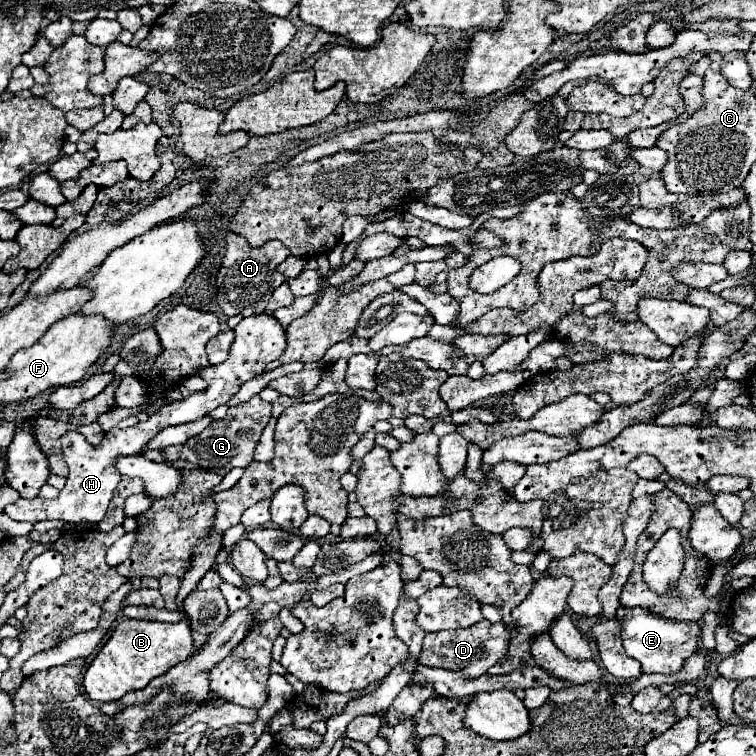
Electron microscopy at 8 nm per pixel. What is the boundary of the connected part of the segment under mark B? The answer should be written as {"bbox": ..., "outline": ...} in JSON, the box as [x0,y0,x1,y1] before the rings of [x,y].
{"bbox":[83,620,195,702],"outline":[[[125,620],[121,622],[95,660],[89,664],[83,688],[91,700],[111,702],[119,700],[131,690],[145,688],[155,676],[165,674],[171,666],[187,660],[195,652],[189,622],[165,624],[159,621]]]}

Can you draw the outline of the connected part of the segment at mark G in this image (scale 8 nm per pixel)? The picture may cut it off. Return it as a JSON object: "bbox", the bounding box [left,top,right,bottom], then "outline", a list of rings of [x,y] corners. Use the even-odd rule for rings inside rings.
{"bbox":[165,396,271,470],"outline":[[[253,396],[249,402],[229,408],[229,412],[223,420],[211,422],[211,426],[207,426],[195,438],[189,438],[185,444],[169,446],[165,450],[165,458],[167,460],[187,460],[201,468],[227,468],[227,470],[231,470],[235,466],[245,468],[253,460],[255,444],[257,444],[263,428],[267,426],[269,418],[271,418],[271,404],[263,402],[259,396]]]}

